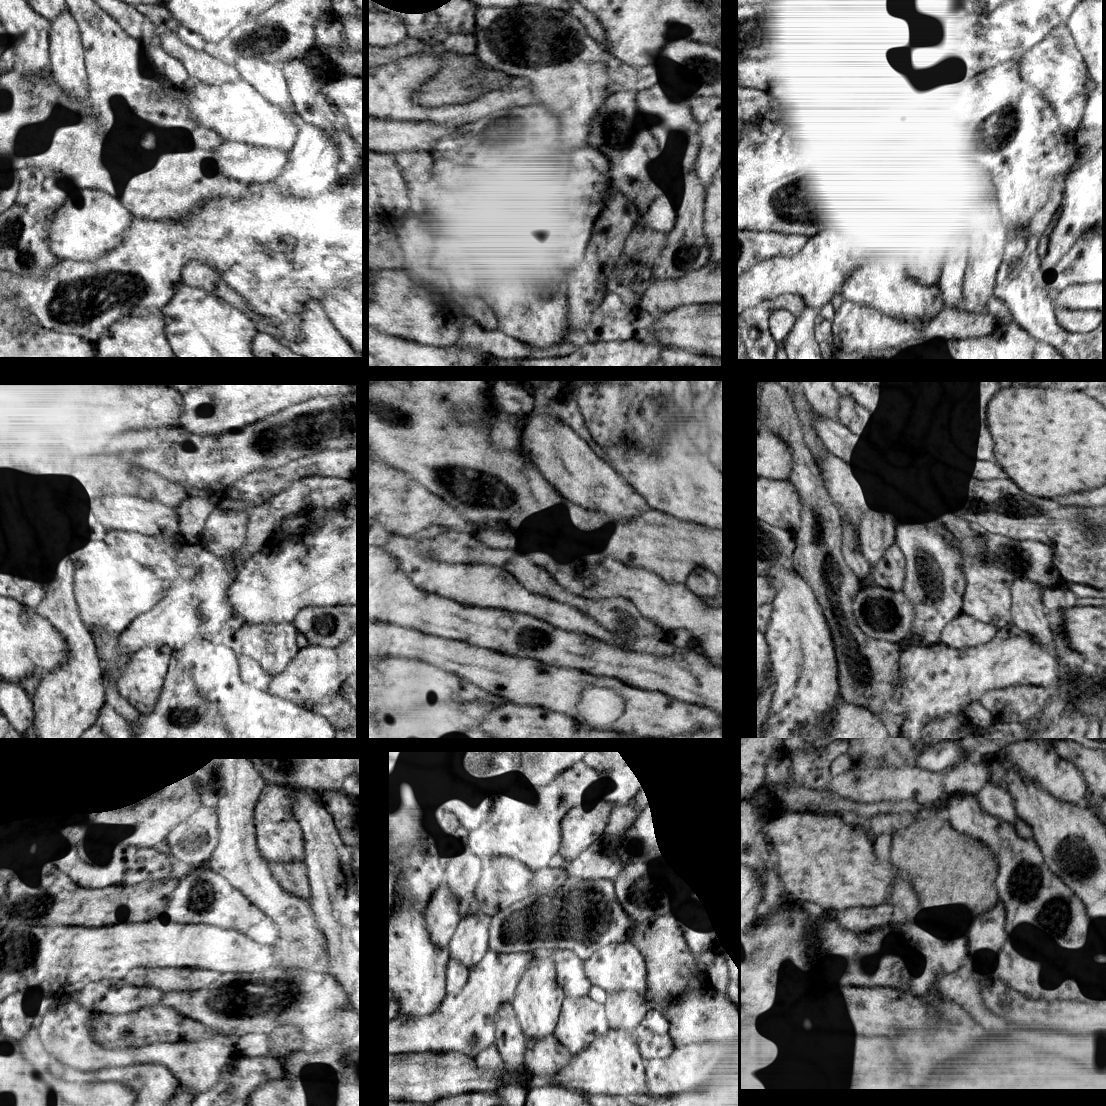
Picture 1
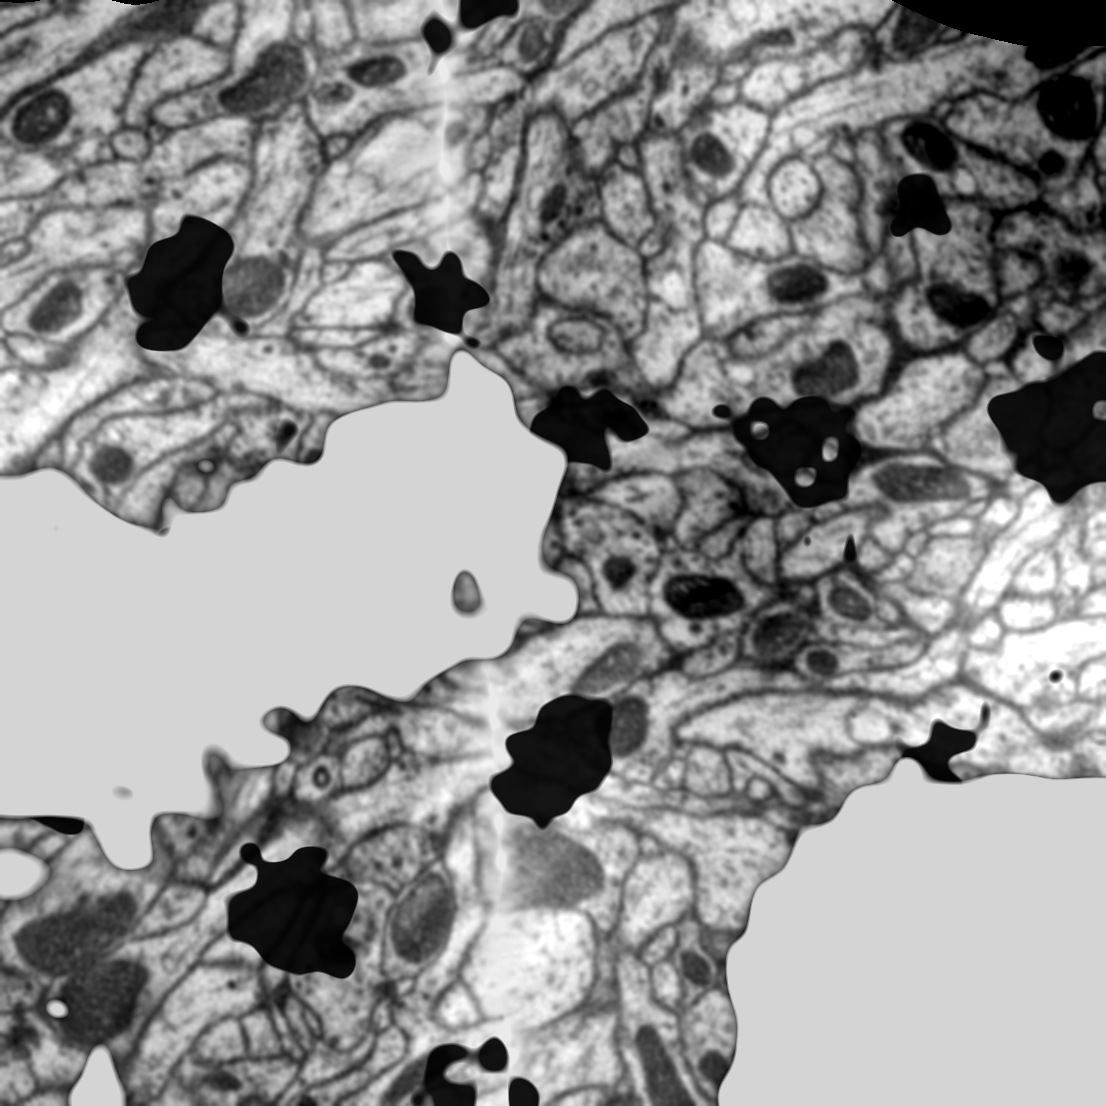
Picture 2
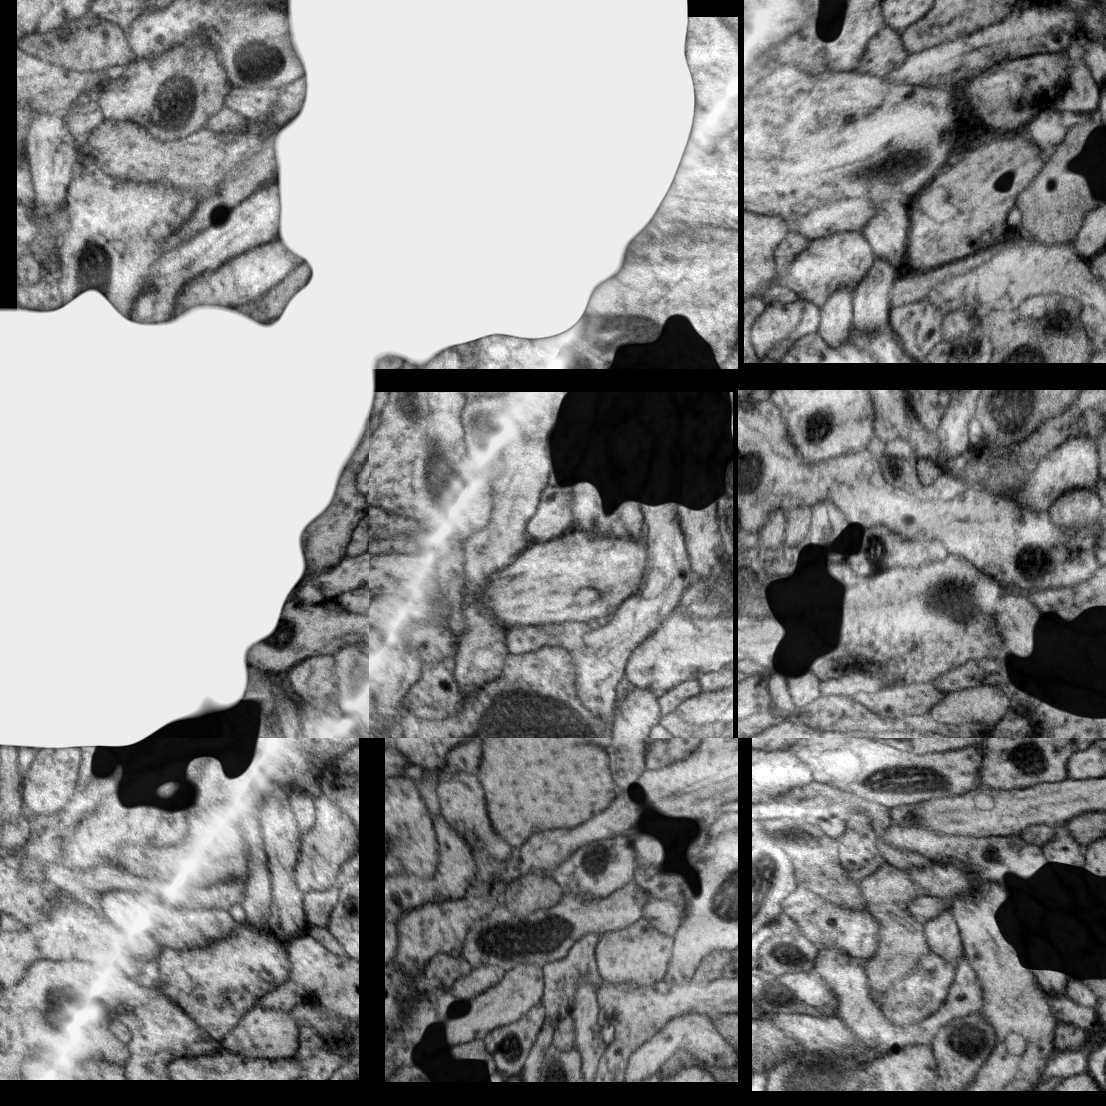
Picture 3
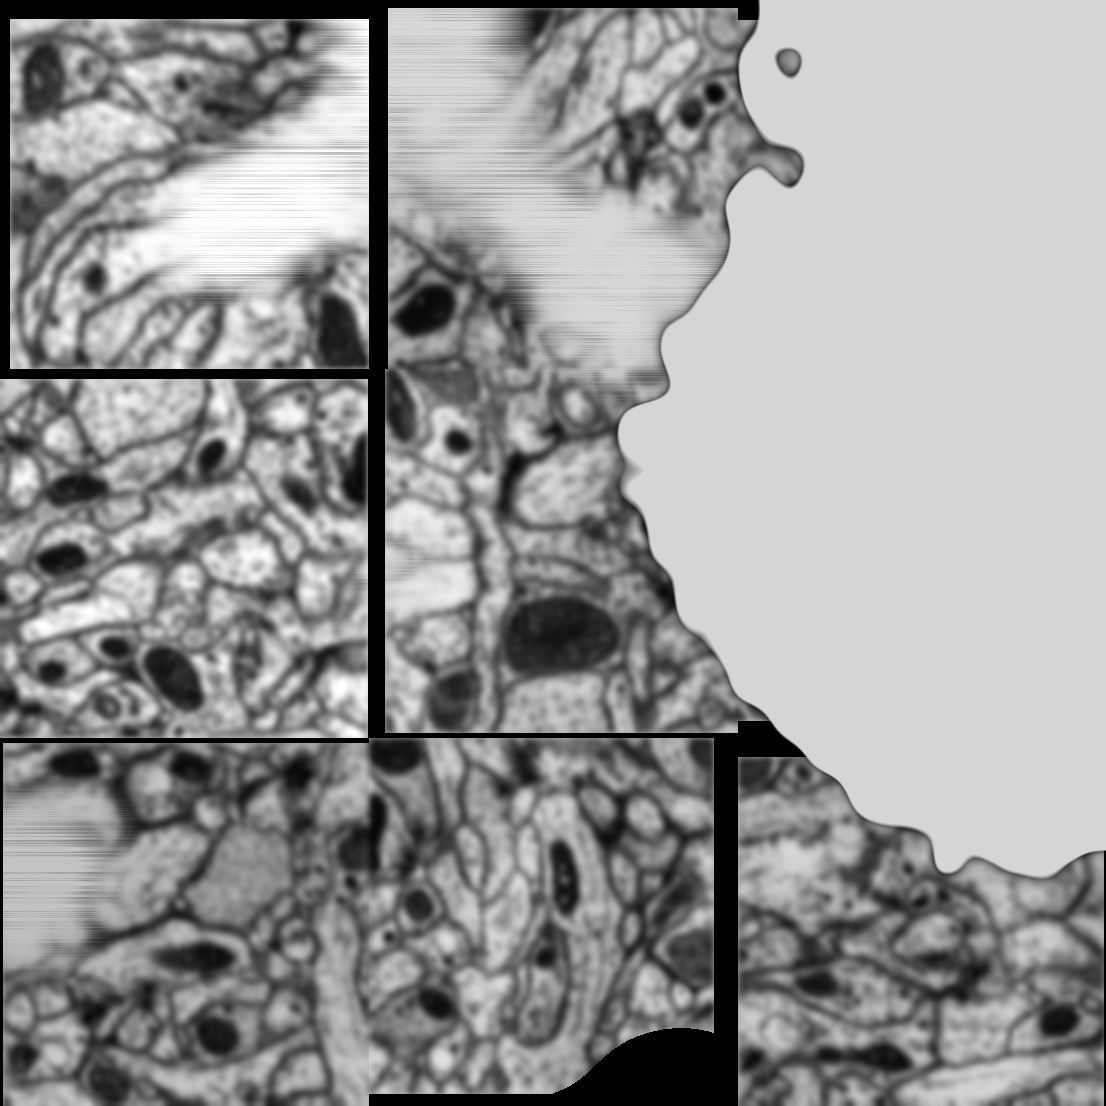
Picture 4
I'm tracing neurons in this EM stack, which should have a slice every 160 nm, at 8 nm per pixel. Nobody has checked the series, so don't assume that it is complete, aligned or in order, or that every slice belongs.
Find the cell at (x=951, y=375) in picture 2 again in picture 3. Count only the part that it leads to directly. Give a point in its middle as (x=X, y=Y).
(x=957, y=213)

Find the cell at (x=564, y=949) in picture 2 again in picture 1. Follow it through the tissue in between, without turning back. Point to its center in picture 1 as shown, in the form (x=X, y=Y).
(x=1052, y=442)

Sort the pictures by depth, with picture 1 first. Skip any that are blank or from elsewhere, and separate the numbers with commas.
1, 3, 4, 2

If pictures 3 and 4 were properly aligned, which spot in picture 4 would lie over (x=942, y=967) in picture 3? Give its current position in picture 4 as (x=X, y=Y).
(x=524, y=874)

